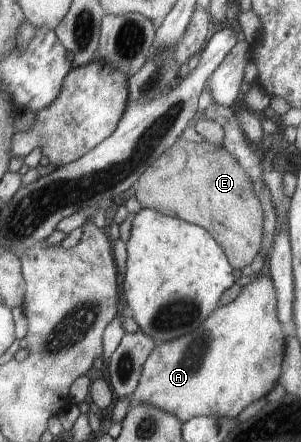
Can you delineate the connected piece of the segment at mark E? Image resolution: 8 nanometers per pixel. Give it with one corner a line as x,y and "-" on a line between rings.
180,138
150,165
137,181
137,190
134,194
142,208
159,210
161,214
179,218
207,230
222,247
235,270
238,271
251,264
261,251
263,243
261,204
255,196
247,172
239,168
239,162
235,162
235,158
225,150
224,146
215,146
207,141
197,144

